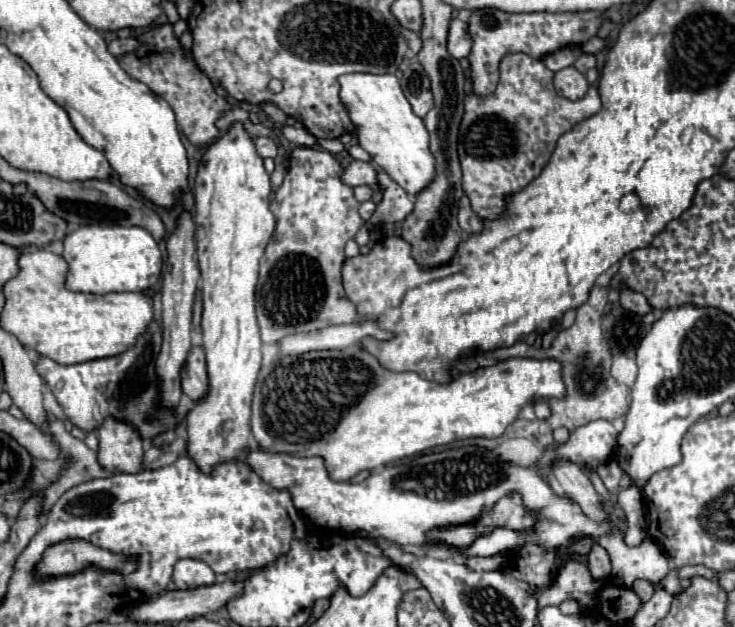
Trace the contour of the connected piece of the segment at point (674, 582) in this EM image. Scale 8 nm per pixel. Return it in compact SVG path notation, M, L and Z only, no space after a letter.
M671 569L671 571L667 573L667 577L663 579L663 589L665 589L667 593L671 593L671 595L679 595L681 585L679 585L679 575L677 575L677 569Z

